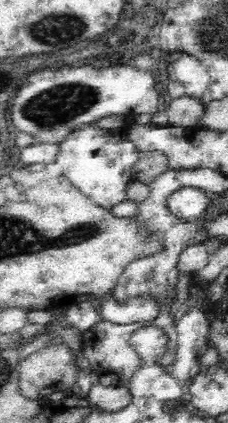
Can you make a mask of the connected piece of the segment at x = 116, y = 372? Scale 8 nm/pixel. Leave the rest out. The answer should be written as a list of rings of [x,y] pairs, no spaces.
[[[105,321],[83,332],[82,351],[90,363],[90,368],[98,377],[108,375],[115,386],[128,386],[133,381],[135,373],[141,367],[142,358],[130,346],[129,339],[139,327],[138,323],[120,325]]]

